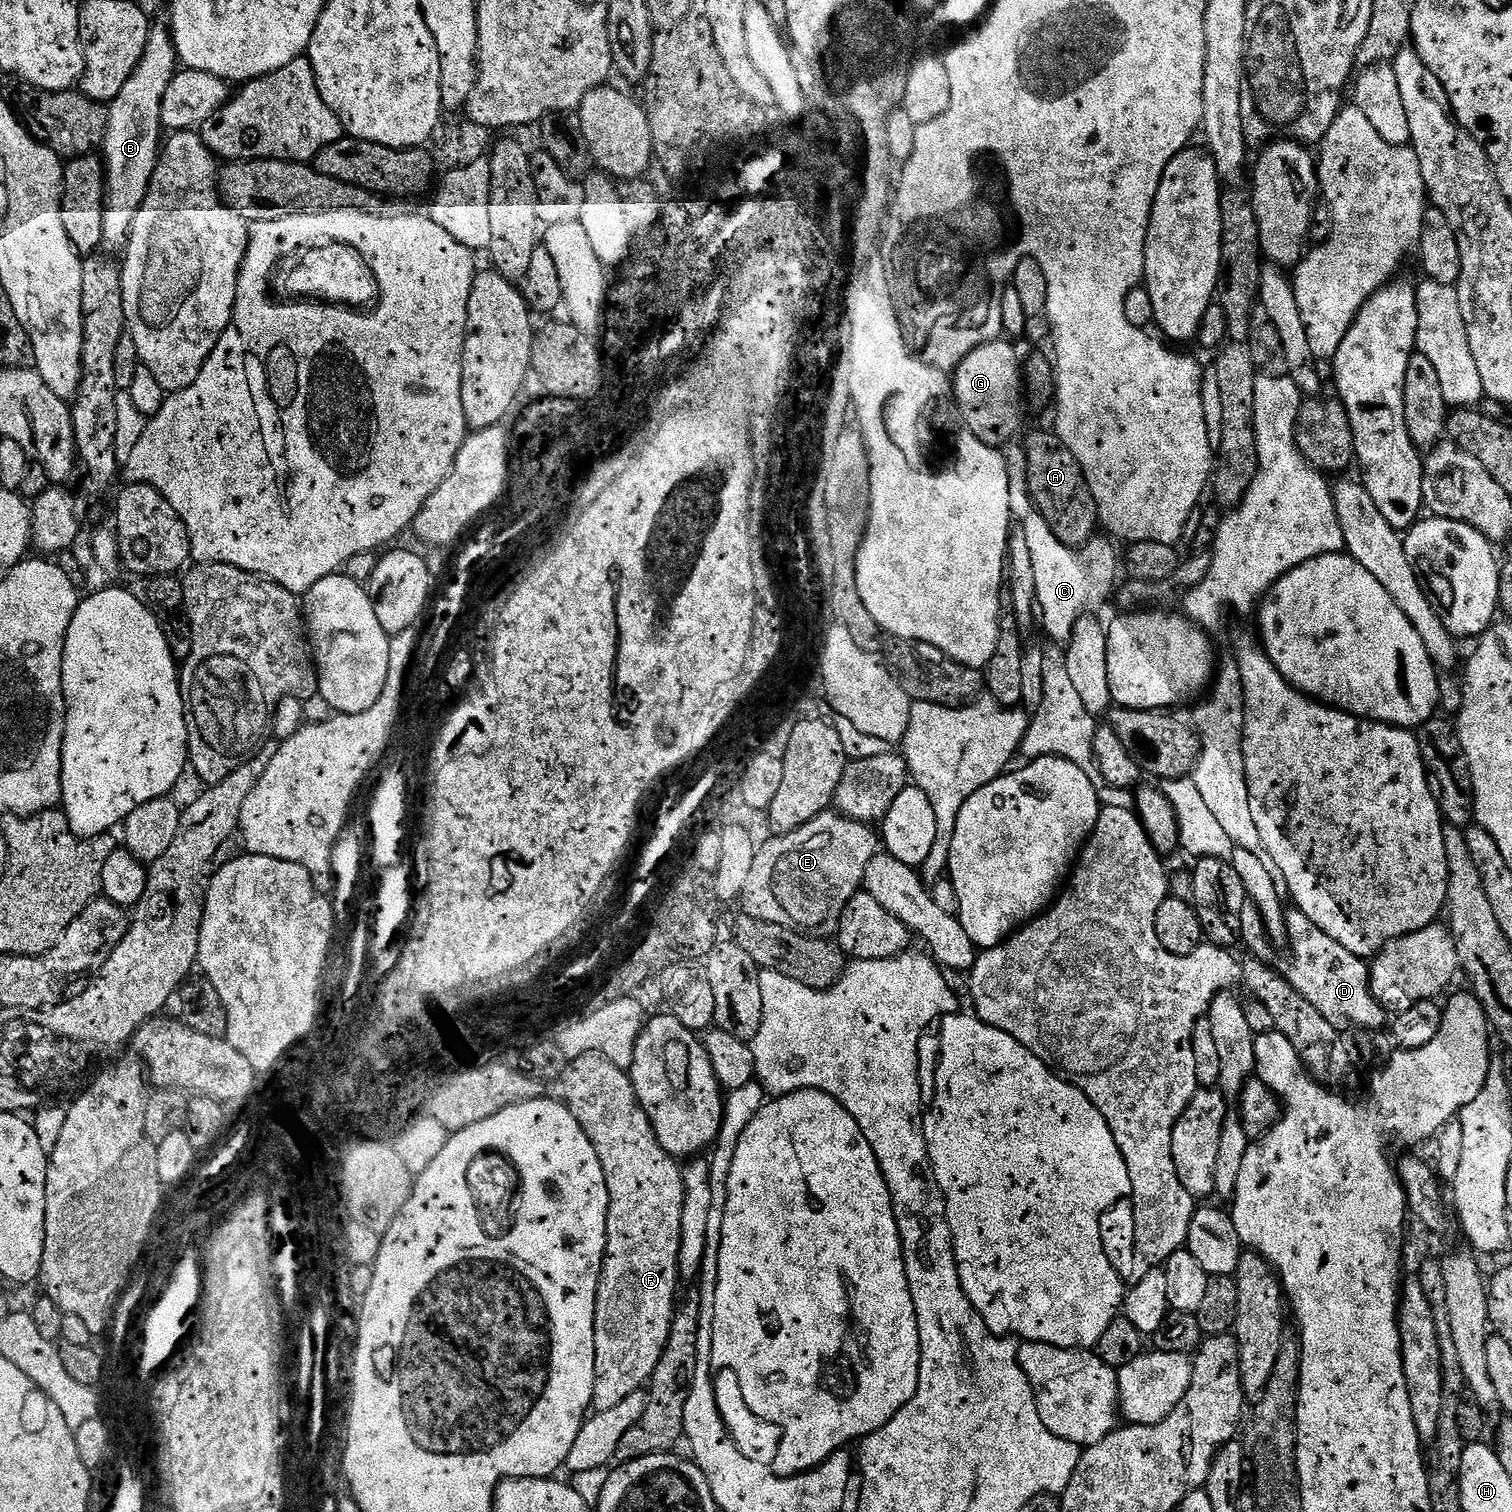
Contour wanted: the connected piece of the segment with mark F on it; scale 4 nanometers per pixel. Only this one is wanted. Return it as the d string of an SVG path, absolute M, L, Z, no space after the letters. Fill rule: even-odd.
M588 1052L568 1061L559 1083L564 1087L564 1103L572 1111L574 1118L578 1118L582 1130L586 1130L602 1162L610 1194L608 1241L594 1316L596 1381L592 1399L592 1408L596 1412L605 1412L618 1406L618 1402L625 1398L630 1398L630 1394L641 1391L651 1381L662 1358L662 1350L670 1338L672 1320L676 1317L678 1307L676 1287L681 1287L682 1284L678 1250L682 1234L684 1173L677 1157L670 1155L660 1145L654 1126L632 1085L632 1077L625 1069L614 1066L614 1062L604 1056Z

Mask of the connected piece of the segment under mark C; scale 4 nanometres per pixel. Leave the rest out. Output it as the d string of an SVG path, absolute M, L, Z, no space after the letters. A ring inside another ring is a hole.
M1010 442L1002 451L1006 458L1007 478L1010 481L1012 518L1015 523L1022 525L1022 531L1026 534L1026 544L1030 549L1030 558L1034 558L1036 603L1039 615L1042 617L1042 626L1044 624L1048 629L1050 639L1066 642L1072 637L1072 631L1080 621L1080 617L1091 609L1088 607L1095 600L1102 599L1108 591L1109 593L1113 591L1117 583L1116 548L1110 541L1100 540L1101 538L1090 539L1079 548L1071 548L1061 542L1054 534L1054 530L1050 530L1043 516L1035 511L1035 504L1029 493L1029 471L1023 445ZM1112 583L1114 583L1113 588Z

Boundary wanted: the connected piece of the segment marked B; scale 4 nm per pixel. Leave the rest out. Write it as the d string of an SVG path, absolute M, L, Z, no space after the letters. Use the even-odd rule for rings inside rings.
M153 27L148 33L146 54L142 54L142 62L130 74L130 82L122 86L118 98L107 105L108 129L102 145L102 159L106 165L106 207L104 210L104 242L105 253L123 253L128 244L128 236L134 226L134 218L148 196L148 188L152 185L152 175L156 162L162 151L162 102L166 98L166 88L176 77L178 57L176 43L172 40L171 31L167 27Z

